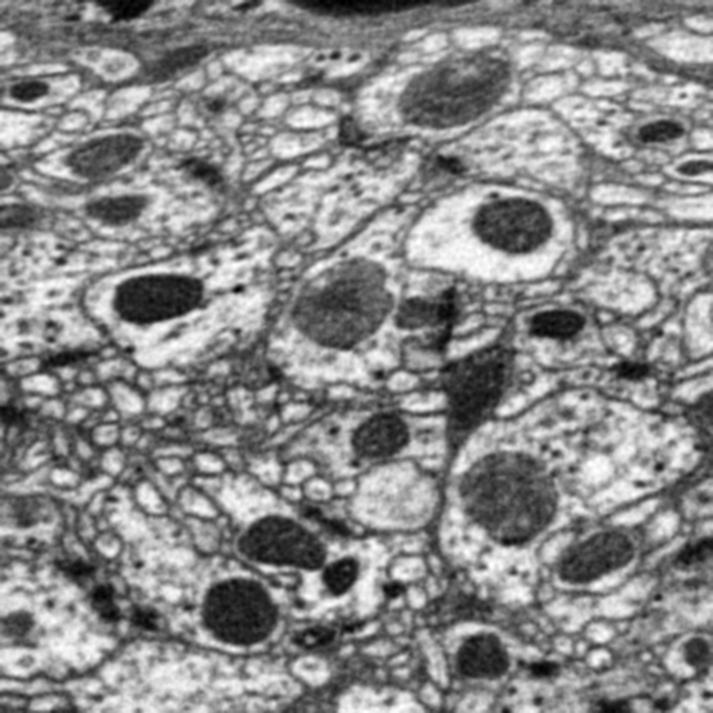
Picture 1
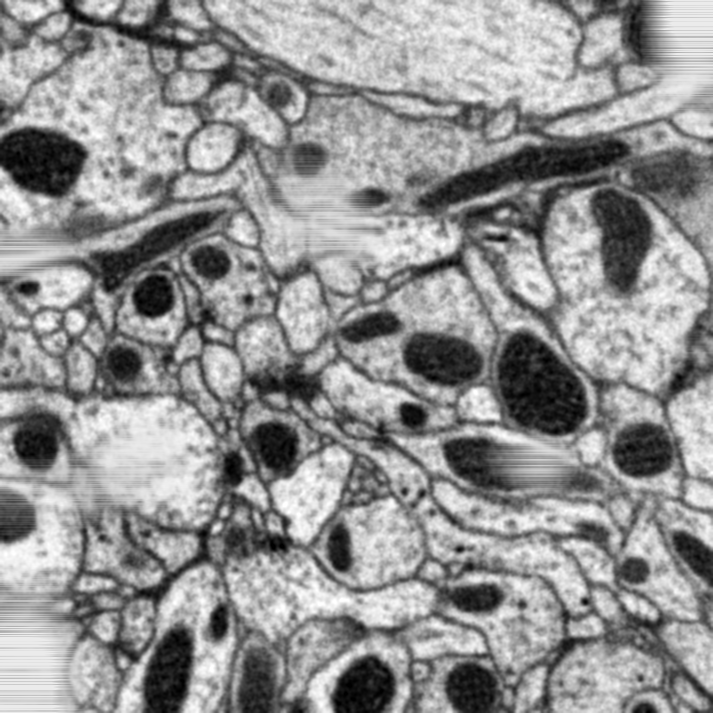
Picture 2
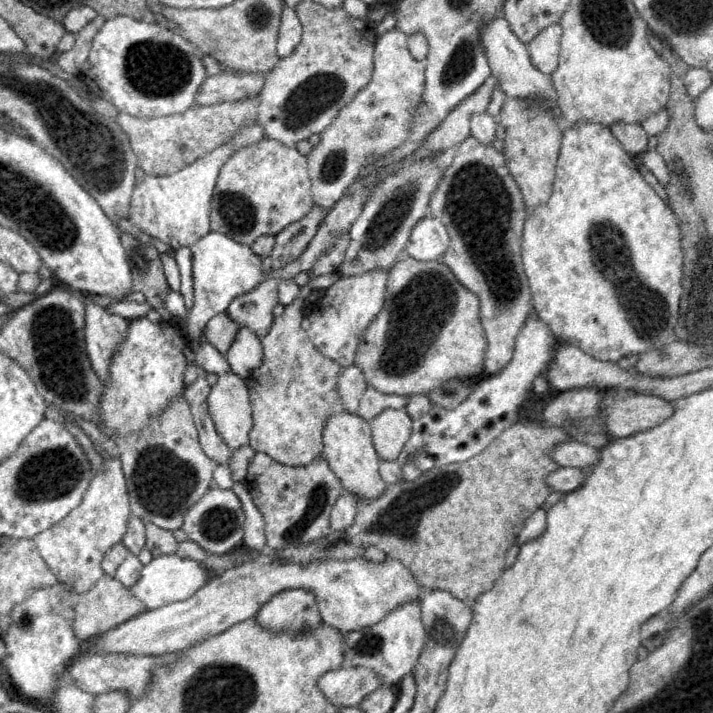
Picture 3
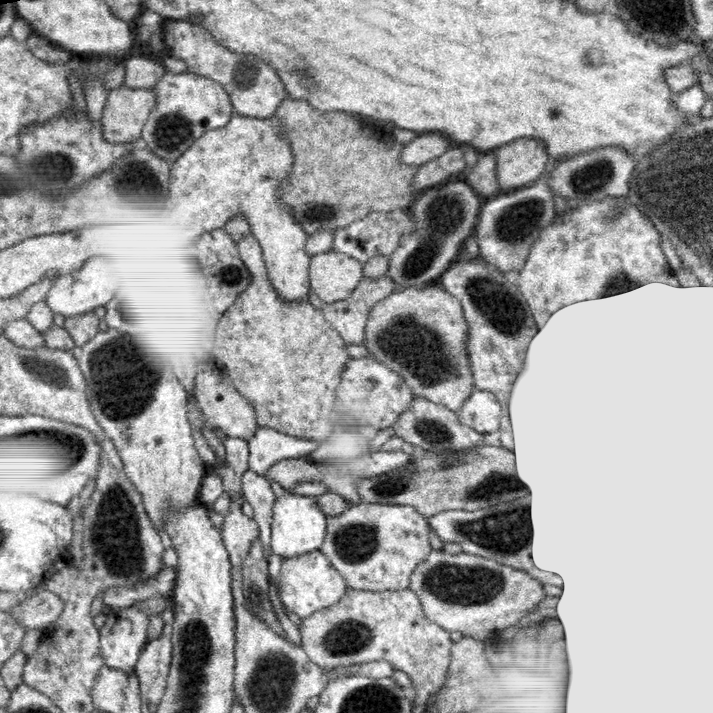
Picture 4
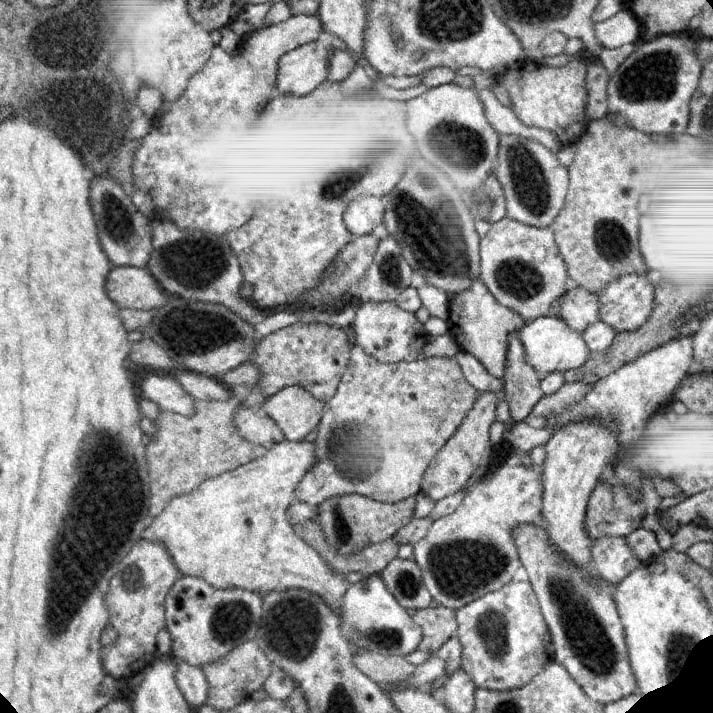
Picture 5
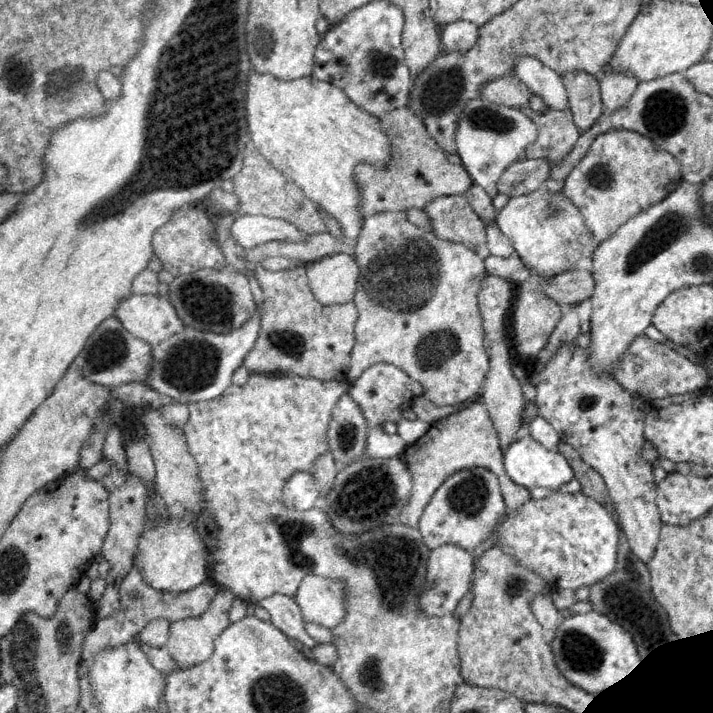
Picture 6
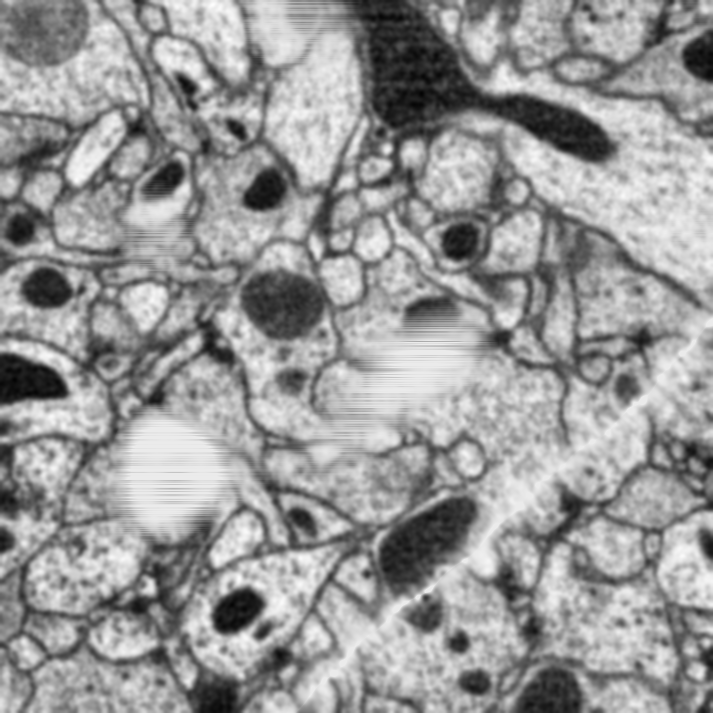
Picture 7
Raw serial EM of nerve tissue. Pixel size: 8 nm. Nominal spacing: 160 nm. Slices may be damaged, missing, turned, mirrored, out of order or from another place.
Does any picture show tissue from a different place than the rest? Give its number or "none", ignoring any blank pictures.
1

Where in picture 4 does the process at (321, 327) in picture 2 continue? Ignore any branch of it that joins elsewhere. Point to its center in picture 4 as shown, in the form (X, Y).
(240, 169)

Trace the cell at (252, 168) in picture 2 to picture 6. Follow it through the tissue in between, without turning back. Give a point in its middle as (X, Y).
(573, 28)

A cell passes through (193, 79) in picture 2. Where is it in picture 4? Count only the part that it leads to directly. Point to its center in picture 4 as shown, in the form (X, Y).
(125, 111)

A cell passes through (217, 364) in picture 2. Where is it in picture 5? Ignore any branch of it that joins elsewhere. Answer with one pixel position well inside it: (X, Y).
(450, 472)

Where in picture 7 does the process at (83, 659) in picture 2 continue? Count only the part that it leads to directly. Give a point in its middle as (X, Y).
(57, 635)

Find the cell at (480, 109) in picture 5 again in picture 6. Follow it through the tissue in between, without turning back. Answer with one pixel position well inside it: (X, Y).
(320, 600)

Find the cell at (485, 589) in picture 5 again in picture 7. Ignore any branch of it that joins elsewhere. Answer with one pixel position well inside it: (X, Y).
(143, 304)

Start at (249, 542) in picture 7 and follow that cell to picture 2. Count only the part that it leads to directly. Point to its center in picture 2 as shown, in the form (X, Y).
(307, 497)

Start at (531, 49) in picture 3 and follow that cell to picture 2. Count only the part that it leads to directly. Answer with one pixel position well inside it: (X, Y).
(697, 495)

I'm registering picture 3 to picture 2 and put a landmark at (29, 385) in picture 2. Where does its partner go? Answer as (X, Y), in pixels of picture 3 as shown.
(73, 520)

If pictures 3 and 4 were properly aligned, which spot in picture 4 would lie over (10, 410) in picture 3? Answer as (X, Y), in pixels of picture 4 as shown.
(50, 527)

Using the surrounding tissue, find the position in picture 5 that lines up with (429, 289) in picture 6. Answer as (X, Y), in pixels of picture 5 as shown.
(387, 450)

